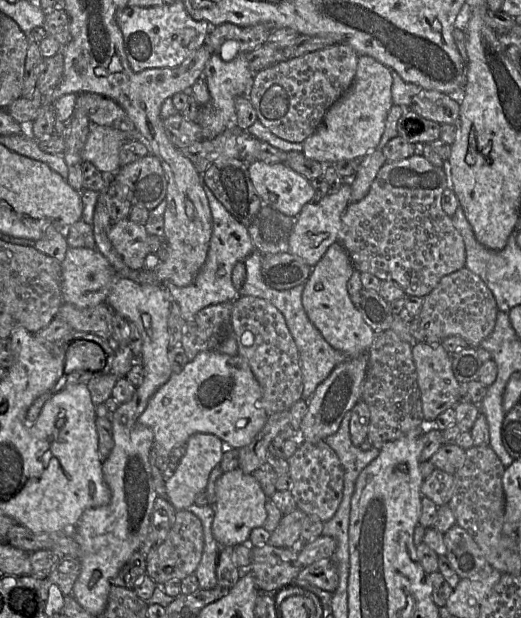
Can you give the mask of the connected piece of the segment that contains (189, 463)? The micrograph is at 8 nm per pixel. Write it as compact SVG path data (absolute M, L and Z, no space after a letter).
M207 433L193 434L184 445L186 447L184 456L165 482L166 499L176 510L190 507L194 503L196 495L206 489L209 475L216 466L220 465L226 448L221 439Z

